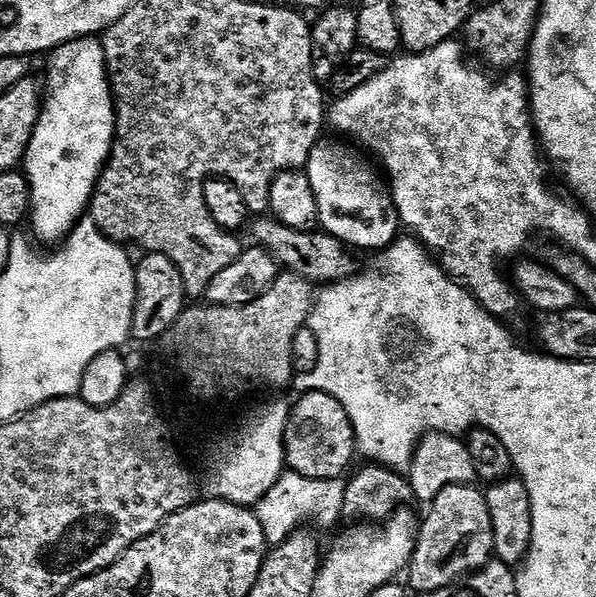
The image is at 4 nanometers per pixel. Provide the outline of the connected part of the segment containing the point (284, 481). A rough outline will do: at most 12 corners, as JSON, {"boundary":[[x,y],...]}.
{"boundary":[[285,471],[257,502],[275,546],[342,520],[344,480]]}

